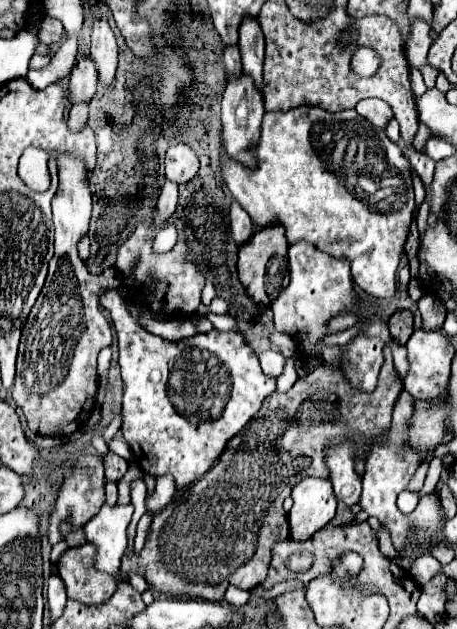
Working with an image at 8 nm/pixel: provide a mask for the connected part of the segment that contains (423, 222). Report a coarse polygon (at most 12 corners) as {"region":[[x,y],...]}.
{"region":[[429,201],[419,207],[416,219],[420,235],[425,233],[428,227]]}

